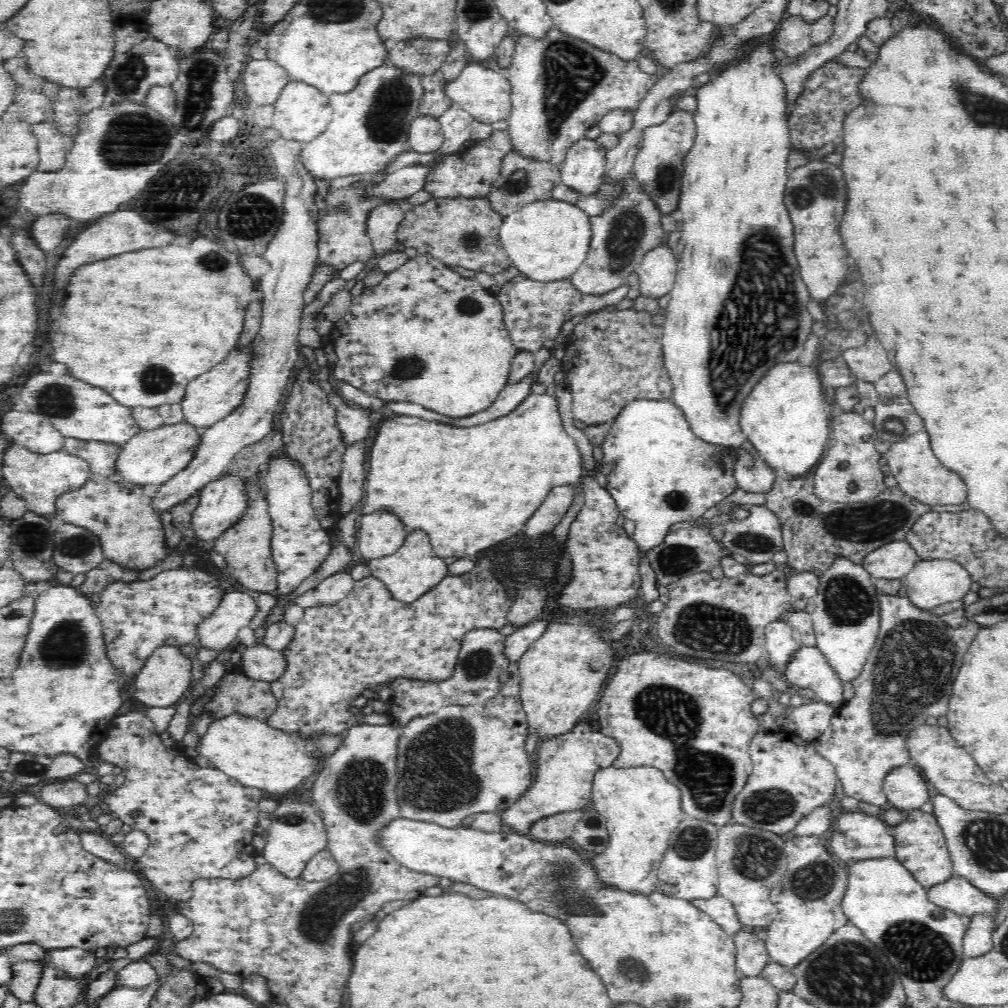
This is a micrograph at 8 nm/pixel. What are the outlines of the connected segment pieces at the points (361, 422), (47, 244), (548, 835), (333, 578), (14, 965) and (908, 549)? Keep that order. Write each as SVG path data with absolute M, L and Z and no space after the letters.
M332 390L329 394L330 401L338 409L337 425L342 431L342 435L344 435L346 446L355 440L366 438L368 434L368 414L372 414L374 408L369 409L361 406L351 408L346 405L344 398L338 395L336 391Z
M60 212L39 214L33 222L30 236L34 236L34 240L42 250L56 248L64 238L64 232L70 228L70 218Z
M583 810L566 811L536 819L529 824L529 834L532 834L534 839L548 842L570 840L582 813Z
M348 570L338 571L318 582L316 588L306 590L302 596L298 596L295 604L298 606L314 606L320 603L333 603L350 594L355 580Z
M13 960L10 963L12 980L8 982L7 992L10 992L10 995L21 1003L32 1002L35 984L38 984L44 967L44 961Z
M894 539L868 551L859 565L873 579L901 579L919 559L907 539Z

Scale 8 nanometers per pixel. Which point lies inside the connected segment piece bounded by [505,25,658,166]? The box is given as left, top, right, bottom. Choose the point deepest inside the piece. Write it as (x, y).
(560, 86)

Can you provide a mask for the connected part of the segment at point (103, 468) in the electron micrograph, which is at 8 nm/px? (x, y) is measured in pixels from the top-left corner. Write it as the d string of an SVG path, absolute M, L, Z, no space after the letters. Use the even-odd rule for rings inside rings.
M64 438L63 450L86 461L90 473L112 476L119 472L116 462L121 446L118 443Z

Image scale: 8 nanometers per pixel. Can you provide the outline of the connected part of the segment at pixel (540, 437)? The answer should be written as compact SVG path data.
M530 392L505 415L469 427L445 425L417 416L386 415L370 452L365 500L359 516L388 508L401 519L406 532L426 531L433 551L442 558L471 558L518 534L553 487L576 485L584 471L578 446L564 431L557 404L550 394Z

